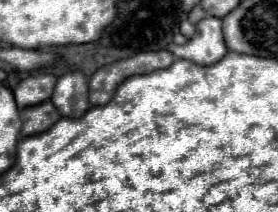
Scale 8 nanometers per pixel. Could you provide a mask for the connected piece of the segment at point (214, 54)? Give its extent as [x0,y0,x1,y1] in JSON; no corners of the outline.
[165,17,228,65]

